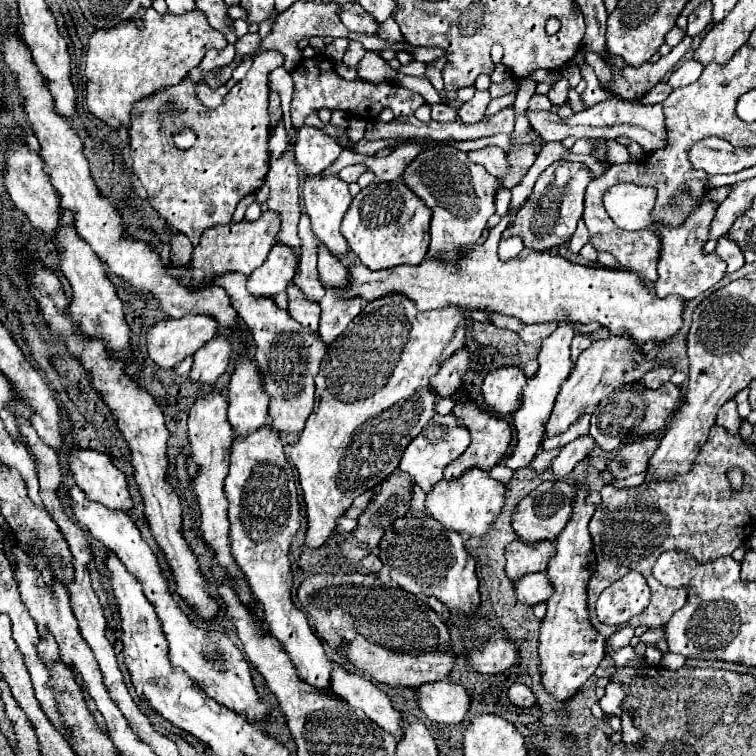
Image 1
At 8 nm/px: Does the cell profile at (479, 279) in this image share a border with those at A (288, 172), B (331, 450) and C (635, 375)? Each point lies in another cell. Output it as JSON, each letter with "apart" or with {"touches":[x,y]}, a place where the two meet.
{"A":"apart","B":{"touches":[415,303]},"C":{"touches":[623,335]}}

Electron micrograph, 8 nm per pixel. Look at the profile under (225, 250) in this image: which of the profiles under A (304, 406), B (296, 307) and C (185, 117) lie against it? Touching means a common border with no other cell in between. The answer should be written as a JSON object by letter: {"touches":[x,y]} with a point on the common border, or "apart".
{"A":{"touches":[230,271]},"B":"apart","C":{"touches":[209,227]}}

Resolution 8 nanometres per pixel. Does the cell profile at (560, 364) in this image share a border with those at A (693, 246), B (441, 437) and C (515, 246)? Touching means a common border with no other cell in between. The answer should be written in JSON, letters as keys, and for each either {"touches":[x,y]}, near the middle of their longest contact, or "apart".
{"A":"apart","B":"apart","C":"apart"}

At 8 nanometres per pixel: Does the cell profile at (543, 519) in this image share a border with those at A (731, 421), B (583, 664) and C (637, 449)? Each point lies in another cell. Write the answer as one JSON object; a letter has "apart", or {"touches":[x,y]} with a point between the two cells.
{"A":"apart","B":{"touches":[571,511]},"C":"apart"}

